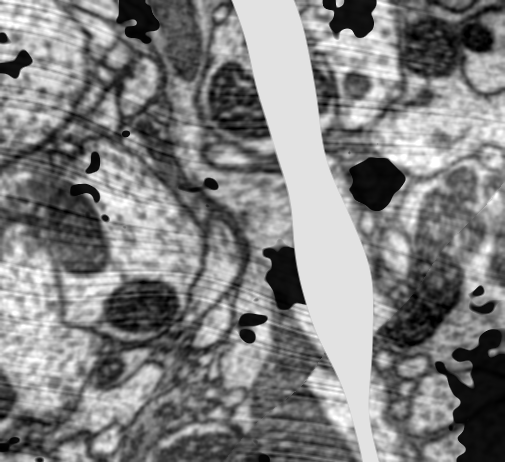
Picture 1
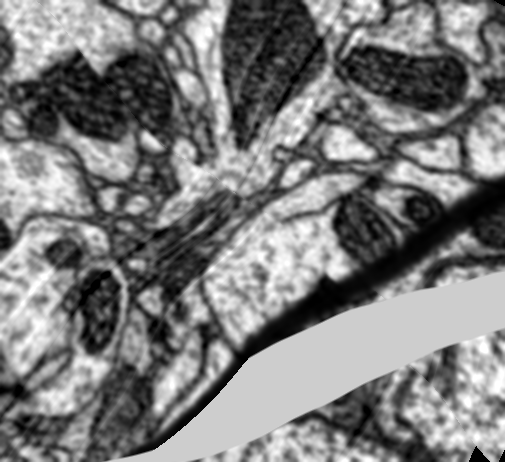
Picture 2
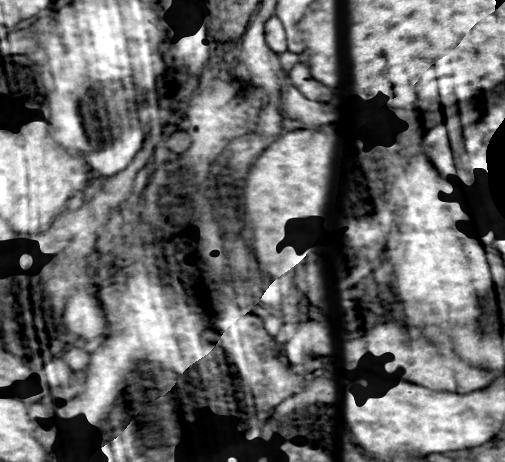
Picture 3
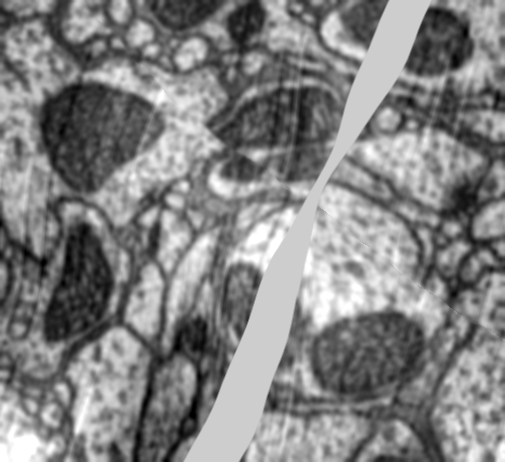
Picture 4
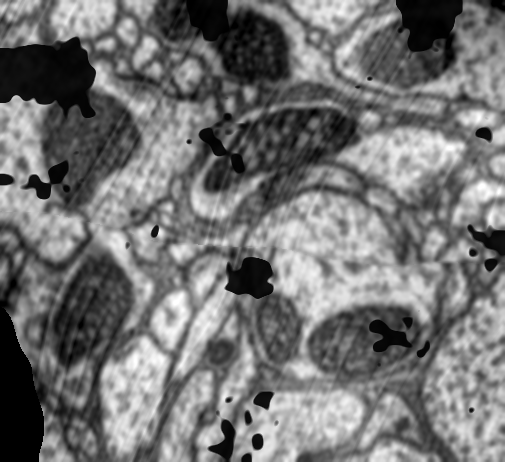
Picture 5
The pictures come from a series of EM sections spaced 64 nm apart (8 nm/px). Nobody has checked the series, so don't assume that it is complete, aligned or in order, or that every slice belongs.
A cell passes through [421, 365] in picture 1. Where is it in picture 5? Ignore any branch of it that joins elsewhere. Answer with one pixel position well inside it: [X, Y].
[127, 30]

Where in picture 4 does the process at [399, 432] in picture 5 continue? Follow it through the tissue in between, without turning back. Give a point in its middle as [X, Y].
[393, 440]

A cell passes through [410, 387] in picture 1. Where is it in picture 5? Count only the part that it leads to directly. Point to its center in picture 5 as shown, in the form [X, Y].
[106, 46]

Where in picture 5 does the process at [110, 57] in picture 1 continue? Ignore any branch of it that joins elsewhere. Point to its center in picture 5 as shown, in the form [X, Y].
[499, 216]

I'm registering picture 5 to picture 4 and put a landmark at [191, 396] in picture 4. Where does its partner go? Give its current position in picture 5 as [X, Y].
[208, 393]

